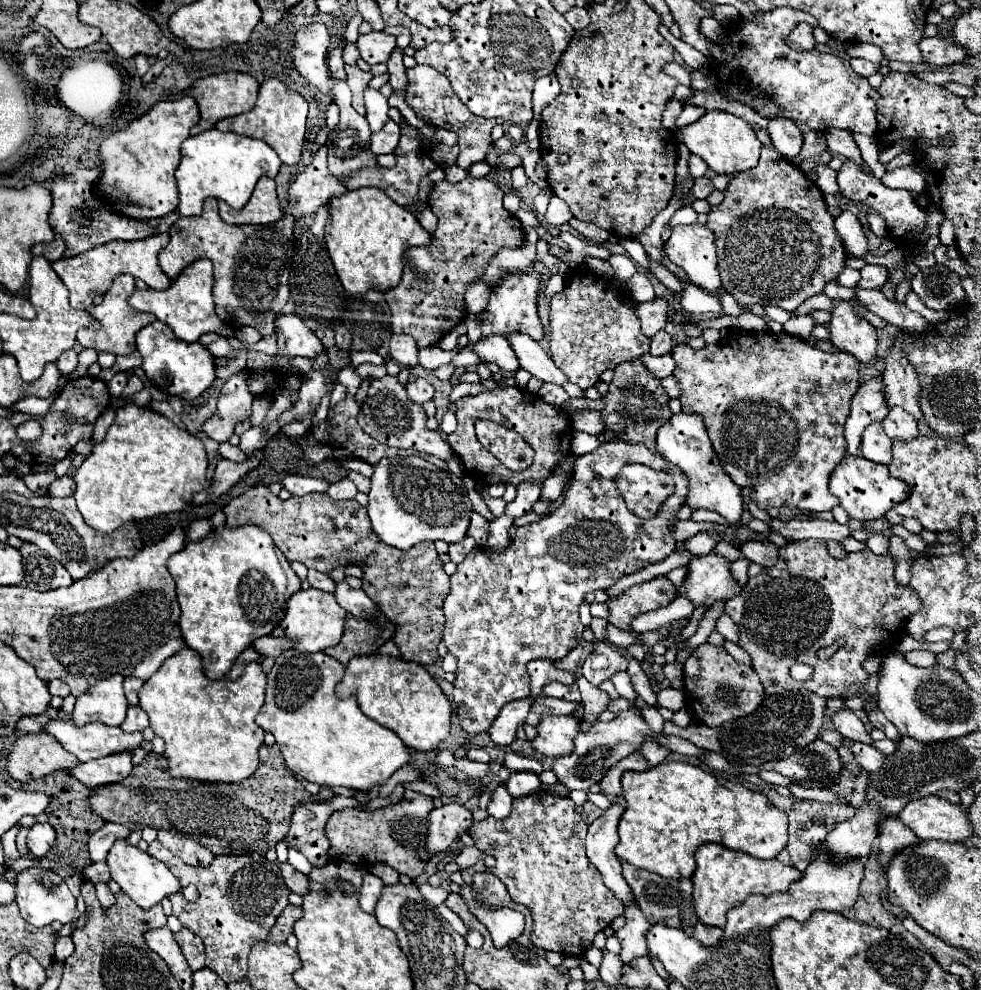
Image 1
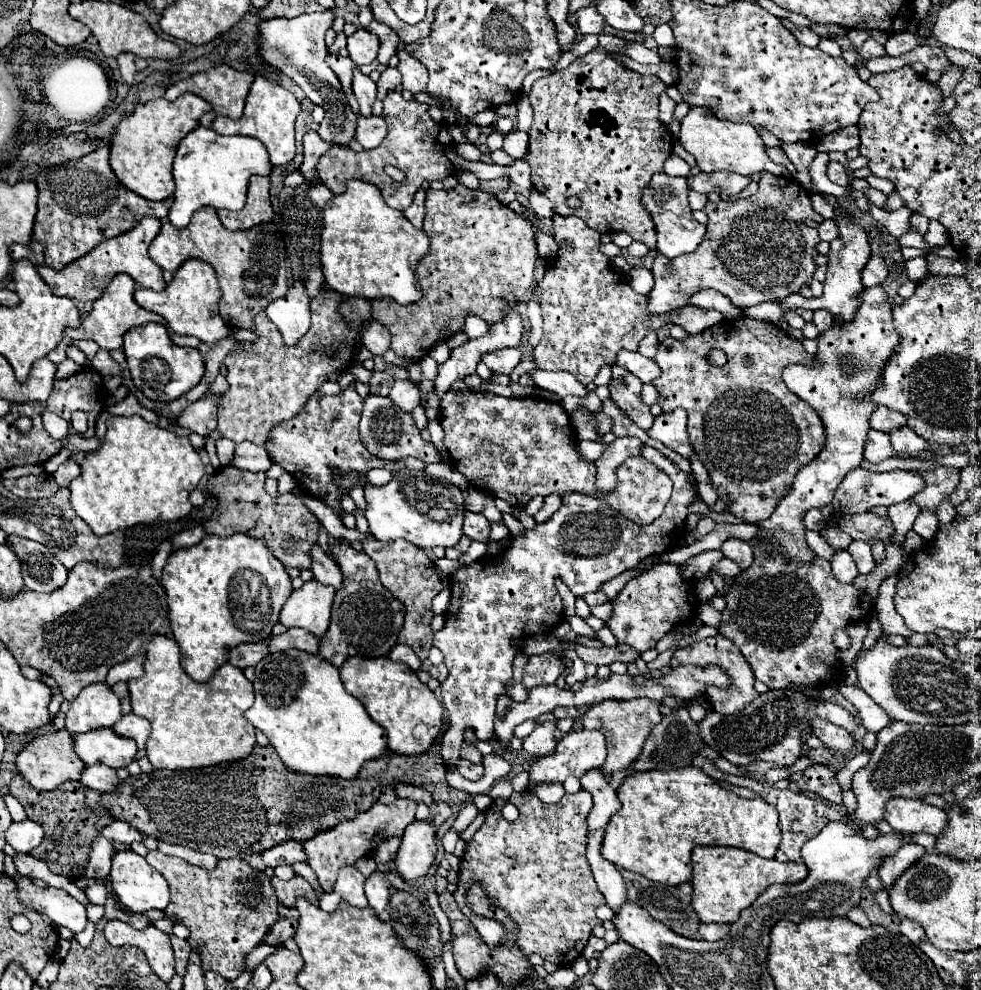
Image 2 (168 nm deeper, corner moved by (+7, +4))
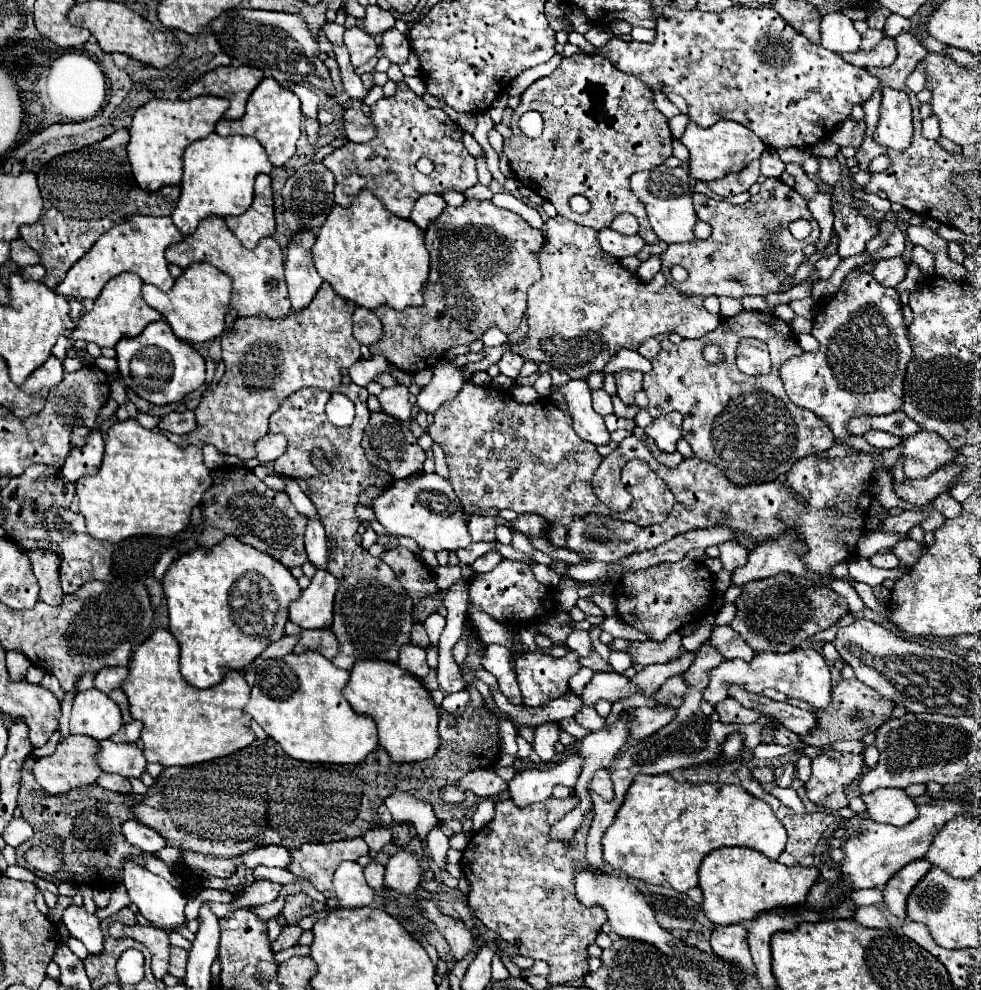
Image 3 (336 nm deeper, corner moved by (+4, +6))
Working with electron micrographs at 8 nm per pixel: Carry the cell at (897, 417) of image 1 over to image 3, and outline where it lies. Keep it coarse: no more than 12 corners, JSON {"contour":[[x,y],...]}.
{"contour":[[920,429],[904,443],[904,473],[926,479],[956,451]]}

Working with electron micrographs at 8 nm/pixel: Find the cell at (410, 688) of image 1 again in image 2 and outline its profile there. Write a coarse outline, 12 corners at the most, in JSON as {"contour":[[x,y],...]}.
{"contour":[[349,657],[345,689],[393,753],[435,743],[443,707],[409,665]]}

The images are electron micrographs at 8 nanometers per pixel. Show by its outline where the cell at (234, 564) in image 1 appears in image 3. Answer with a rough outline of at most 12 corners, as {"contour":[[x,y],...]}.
{"contour":[[226,537],[168,567],[196,689],[282,639],[298,581]]}

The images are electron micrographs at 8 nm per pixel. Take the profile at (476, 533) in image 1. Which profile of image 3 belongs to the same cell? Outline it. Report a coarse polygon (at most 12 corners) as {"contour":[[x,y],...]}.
{"contour":[[466,517],[472,541],[494,541],[500,517]]}

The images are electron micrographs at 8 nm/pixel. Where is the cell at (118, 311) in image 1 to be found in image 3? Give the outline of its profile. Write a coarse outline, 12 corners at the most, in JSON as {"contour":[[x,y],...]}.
{"contour":[[120,273],[76,321],[72,339],[114,347],[164,317],[142,279]]}

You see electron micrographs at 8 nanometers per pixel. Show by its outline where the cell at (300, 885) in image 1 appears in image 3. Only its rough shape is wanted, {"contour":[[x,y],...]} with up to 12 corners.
{"contour":[[306,893],[286,897],[282,915],[288,925],[322,911],[324,905]]}

